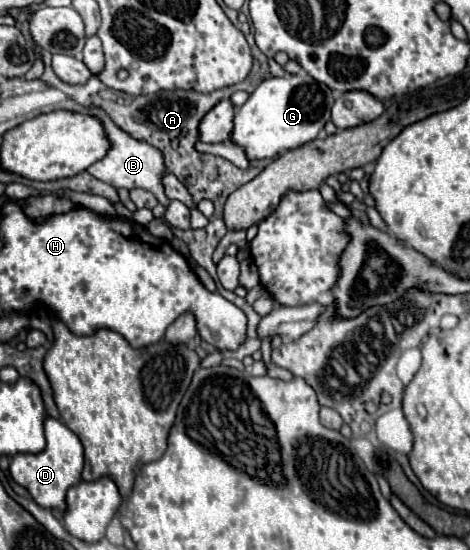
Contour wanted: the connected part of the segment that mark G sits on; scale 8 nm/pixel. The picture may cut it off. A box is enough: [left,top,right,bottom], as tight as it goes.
[231,73,333,161]

